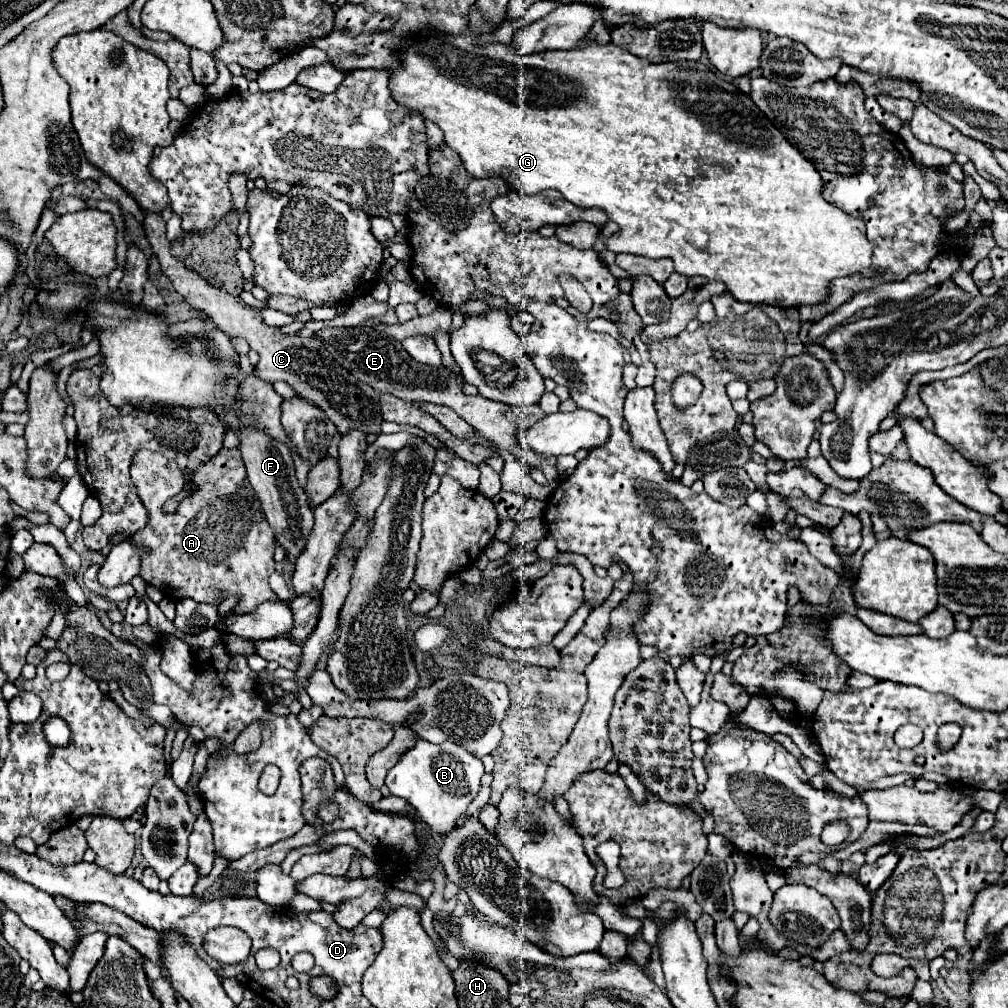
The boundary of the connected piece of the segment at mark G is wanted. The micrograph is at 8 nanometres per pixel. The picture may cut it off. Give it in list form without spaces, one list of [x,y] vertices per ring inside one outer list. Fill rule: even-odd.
[[[465,30],[463,34],[459,34],[459,36],[431,36],[431,38],[423,38],[423,40],[419,40],[419,38],[413,38],[413,40],[409,40],[407,42],[407,48],[403,50],[403,58],[401,58],[401,66],[399,68],[395,68],[395,70],[391,70],[393,72],[393,76],[391,76],[391,92],[393,92],[393,96],[395,96],[395,100],[399,100],[399,104],[401,106],[405,106],[405,108],[409,108],[411,112],[419,112],[419,114],[423,114],[423,118],[427,118],[427,120],[433,120],[433,122],[437,122],[439,124],[439,128],[445,132],[445,144],[449,146],[449,148],[453,148],[459,156],[461,156],[461,160],[463,160],[463,164],[465,164],[465,168],[467,168],[467,172],[471,172],[471,176],[475,176],[475,178],[487,178],[487,176],[501,176],[503,180],[507,180],[507,184],[511,184],[513,188],[517,188],[517,190],[521,190],[523,194],[537,194],[537,192],[541,192],[541,190],[559,190],[569,202],[573,202],[573,204],[577,204],[577,206],[581,206],[581,208],[601,208],[601,210],[605,210],[607,212],[607,216],[609,216],[609,220],[613,220],[617,226],[619,226],[619,230],[615,232],[614,239],[608,239],[606,246],[611,250],[611,252],[615,252],[615,254],[619,254],[619,252],[629,252],[629,254],[639,254],[639,256],[647,256],[647,258],[671,258],[673,262],[675,262],[675,272],[679,272],[679,274],[683,274],[683,276],[687,276],[687,278],[691,278],[691,276],[703,276],[703,278],[709,278],[709,280],[719,280],[719,282],[723,282],[725,286],[727,286],[727,290],[739,300],[739,302],[751,302],[751,304],[769,304],[769,306],[781,306],[781,308],[801,308],[801,304],[821,304],[821,302],[825,302],[827,298],[829,298],[829,282],[833,280],[833,278],[843,278],[843,276],[853,276],[853,274],[861,274],[861,276],[871,276],[871,244],[869,244],[869,240],[867,240],[867,236],[865,236],[865,224],[863,224],[863,220],[861,218],[853,218],[853,216],[849,216],[849,214],[845,214],[839,208],[835,208],[833,204],[829,204],[829,202],[825,202],[823,200],[823,196],[821,196],[821,192],[823,192],[823,178],[819,176],[819,172],[801,156],[801,152],[795,148],[795,146],[791,146],[789,144],[789,140],[771,124],[771,120],[753,104],[753,100],[749,98],[749,96],[745,96],[745,94],[741,94],[737,88],[735,88],[735,84],[733,82],[729,82],[729,80],[725,80],[723,76],[719,76],[719,74],[715,74],[713,70],[709,70],[705,64],[701,64],[701,62],[695,62],[695,64],[647,64],[647,60],[641,60],[641,58],[637,58],[637,56],[633,56],[631,52],[627,52],[627,50],[623,50],[623,48],[619,48],[619,46],[615,46],[615,44],[605,44],[605,46],[601,46],[601,44],[587,44],[585,48],[581,48],[581,50],[587,50],[587,52],[579,52],[577,56],[573,56],[573,58],[569,58],[569,60],[561,60],[559,64],[557,64],[557,52],[539,52],[539,54],[533,54],[533,56],[517,56],[517,52],[515,52],[515,48],[511,46],[511,44],[507,44],[507,46],[503,46],[503,44],[487,44],[487,46],[477,46],[475,44],[475,38],[477,38],[479,34],[473,34],[471,30]]]

